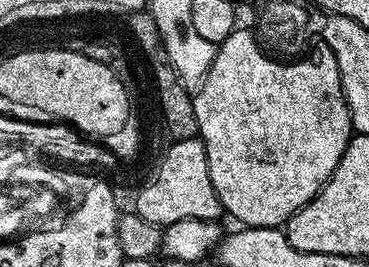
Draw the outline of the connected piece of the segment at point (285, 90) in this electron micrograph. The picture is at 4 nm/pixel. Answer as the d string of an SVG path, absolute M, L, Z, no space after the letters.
M233 30L229 38L225 38L223 43L216 47L213 62L198 85L199 93L197 91L194 93L195 113L199 127L198 139L202 140L205 146L205 154L209 162L209 178L213 182L213 190L217 190L217 198L221 202L223 212L231 215L235 220L240 220L238 223L248 228L277 228L286 225L296 212L300 212L323 189L323 185L333 174L341 154L345 154L347 141L353 135L351 115L347 109L347 100L343 96L339 67L337 58L333 58L333 50L329 50L326 46L319 46L319 49L312 54L311 60L299 60L296 64L278 64L277 61L267 57L270 55L264 51L258 39L250 31L247 31L248 33L239 31Z

